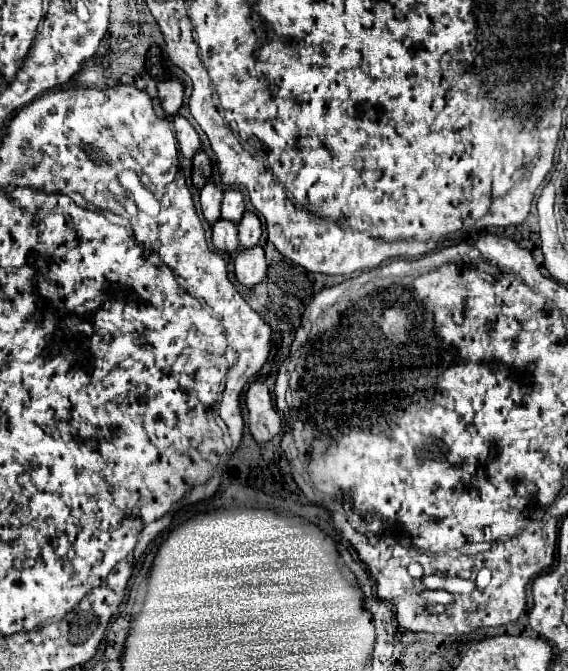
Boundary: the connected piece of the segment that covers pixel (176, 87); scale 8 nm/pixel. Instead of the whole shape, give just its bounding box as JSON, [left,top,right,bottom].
[158,80,184,116]

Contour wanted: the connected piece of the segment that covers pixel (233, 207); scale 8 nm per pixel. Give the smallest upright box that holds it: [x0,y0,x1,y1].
[222,190,246,224]

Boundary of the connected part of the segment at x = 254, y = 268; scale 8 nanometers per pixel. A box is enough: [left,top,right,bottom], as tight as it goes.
[236,246,266,288]

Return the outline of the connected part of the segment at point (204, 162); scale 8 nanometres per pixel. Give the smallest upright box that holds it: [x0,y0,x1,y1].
[192,150,212,190]

